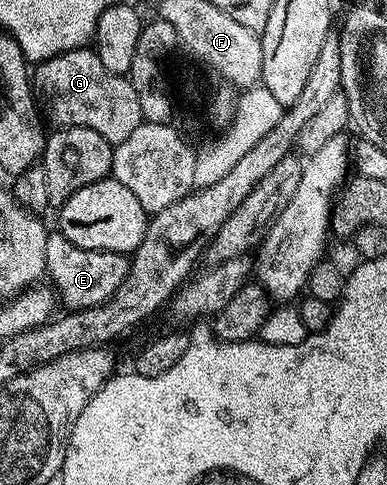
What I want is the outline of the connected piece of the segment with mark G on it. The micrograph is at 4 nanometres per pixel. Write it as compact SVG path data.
M79 47L35 64L30 82L39 110L49 124L53 123L53 128L94 129L94 133L102 136L107 143L115 145L126 141L126 137L130 137L130 133L145 122L132 80L110 73L95 50L88 47Z

